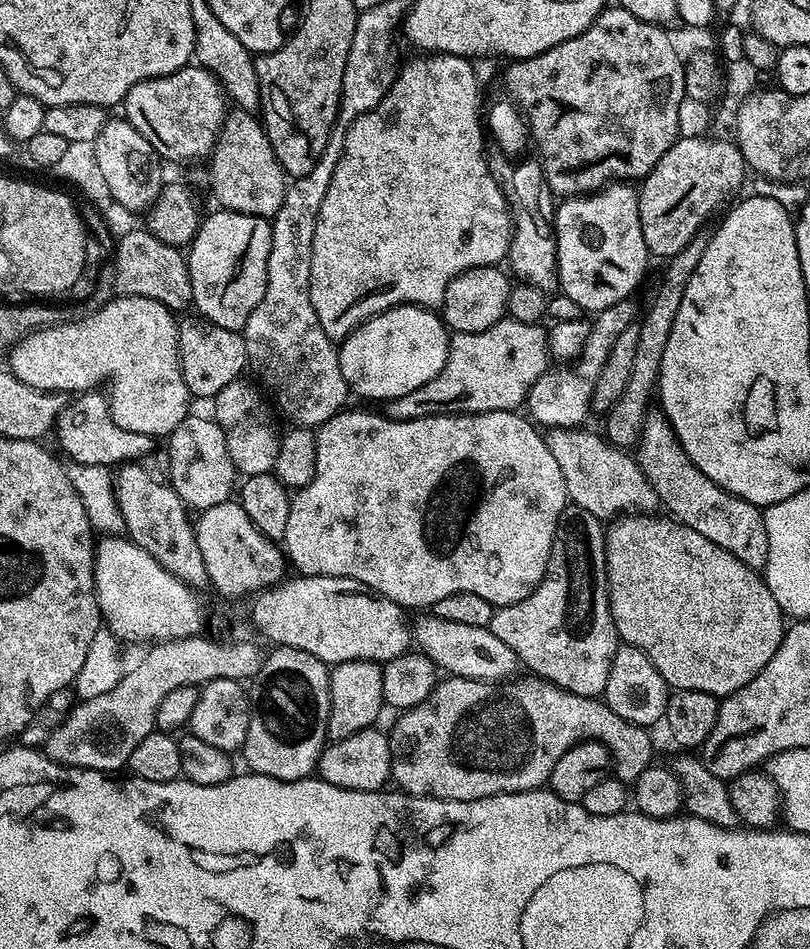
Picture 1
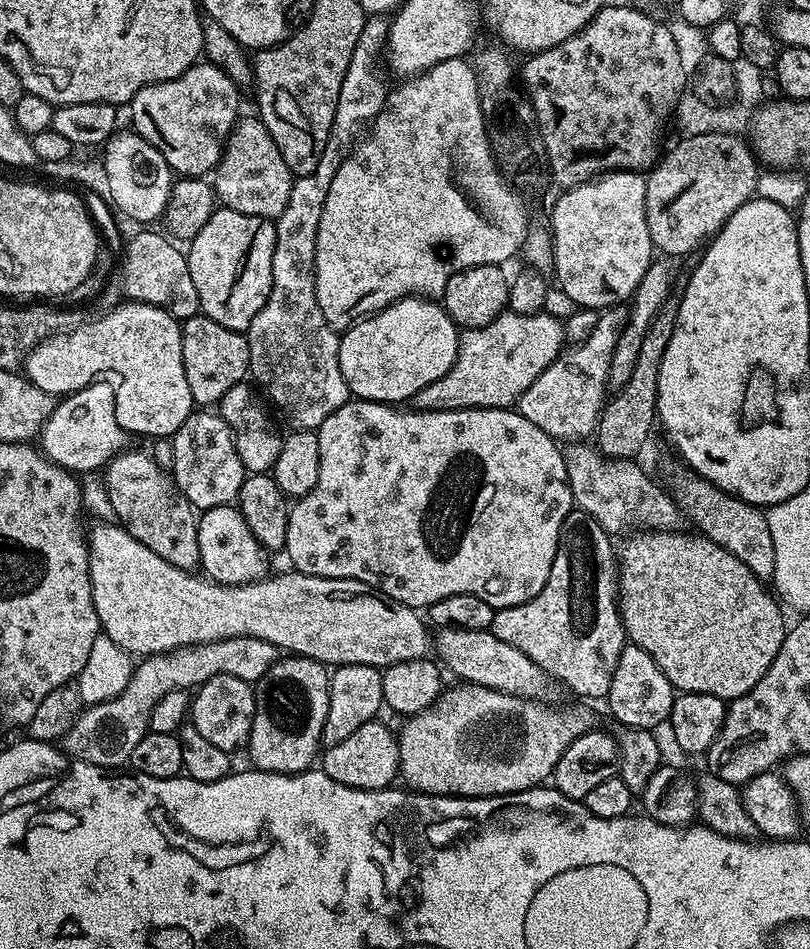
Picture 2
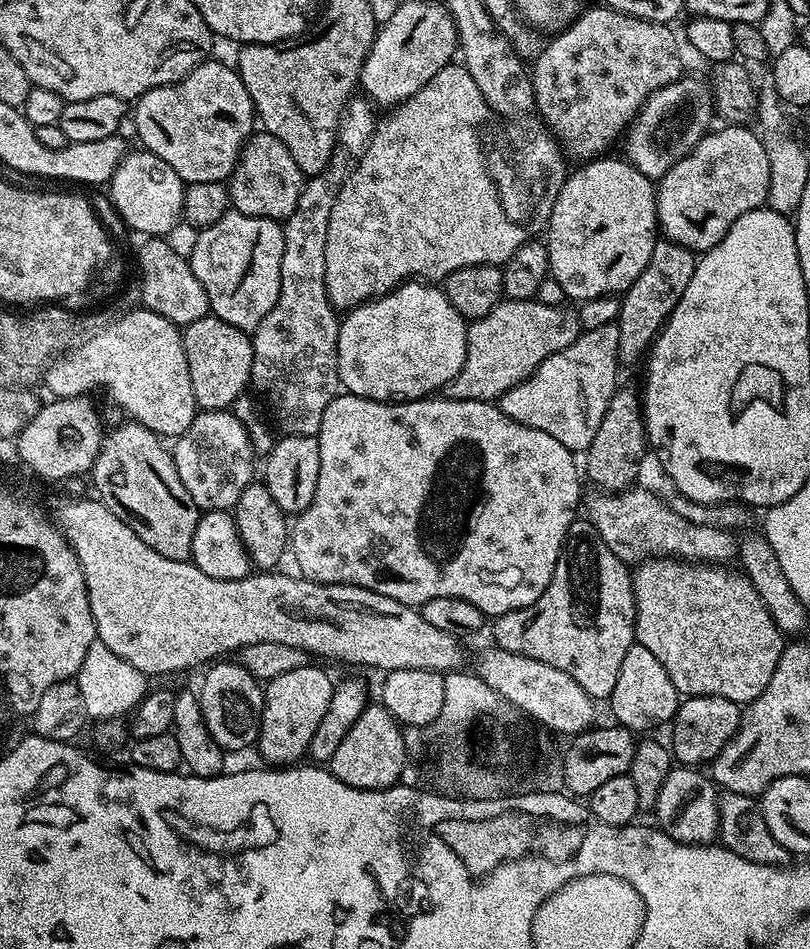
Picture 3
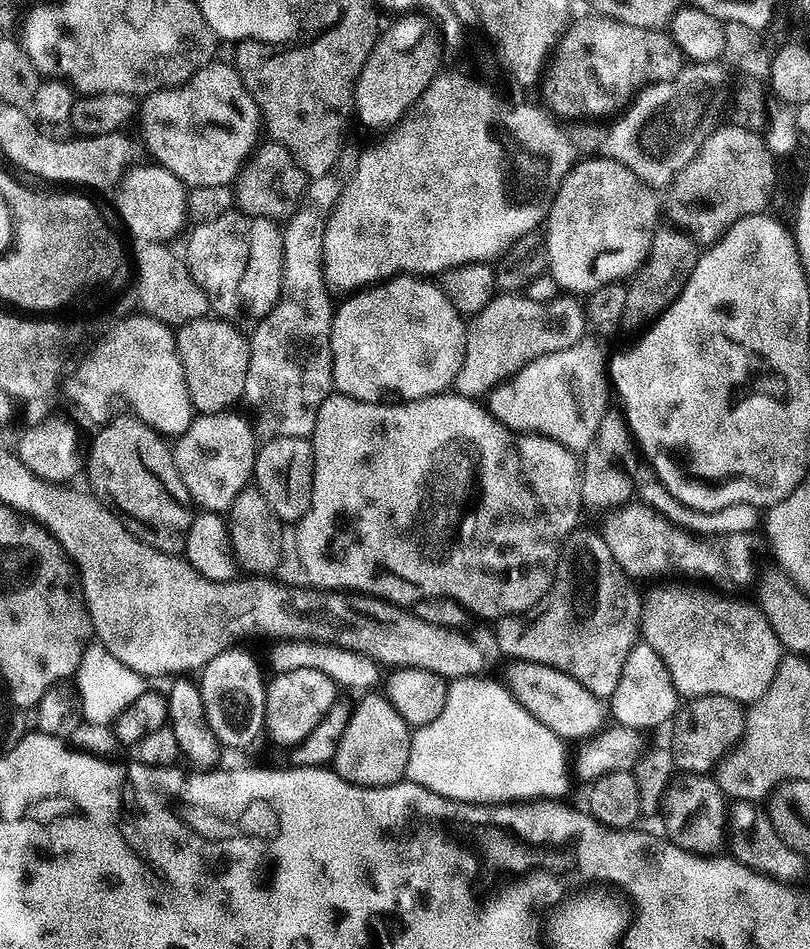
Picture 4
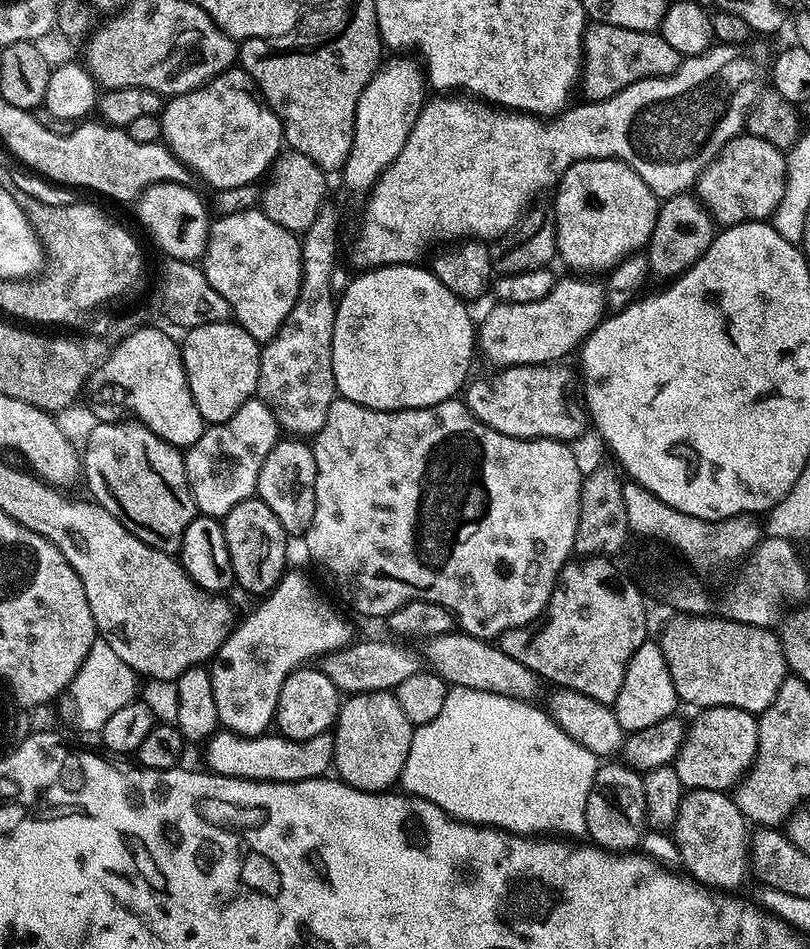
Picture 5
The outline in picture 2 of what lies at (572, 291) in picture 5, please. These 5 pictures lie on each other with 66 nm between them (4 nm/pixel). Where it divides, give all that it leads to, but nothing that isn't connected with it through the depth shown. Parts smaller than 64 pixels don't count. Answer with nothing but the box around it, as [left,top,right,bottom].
[414,310,566,412]

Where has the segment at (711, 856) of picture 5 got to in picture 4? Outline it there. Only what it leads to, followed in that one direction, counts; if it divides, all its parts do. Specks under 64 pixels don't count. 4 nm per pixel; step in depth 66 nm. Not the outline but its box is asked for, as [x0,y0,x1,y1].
[662,774,730,858]

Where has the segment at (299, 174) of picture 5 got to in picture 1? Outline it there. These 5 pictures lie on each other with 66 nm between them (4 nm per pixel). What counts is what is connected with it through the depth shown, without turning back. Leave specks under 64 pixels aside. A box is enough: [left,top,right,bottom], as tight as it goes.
[210,110,286,218]

